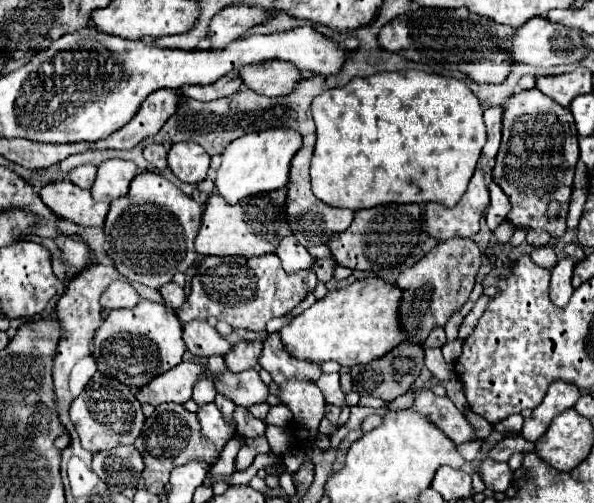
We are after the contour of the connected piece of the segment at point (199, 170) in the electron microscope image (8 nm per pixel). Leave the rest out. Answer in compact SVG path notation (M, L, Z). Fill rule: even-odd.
M194 142L174 144L168 152L168 166L176 178L188 184L198 184L206 178L210 156Z

